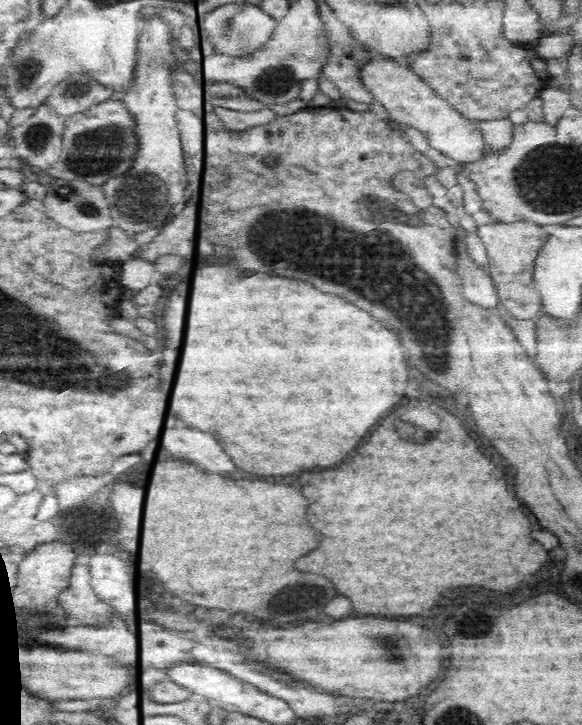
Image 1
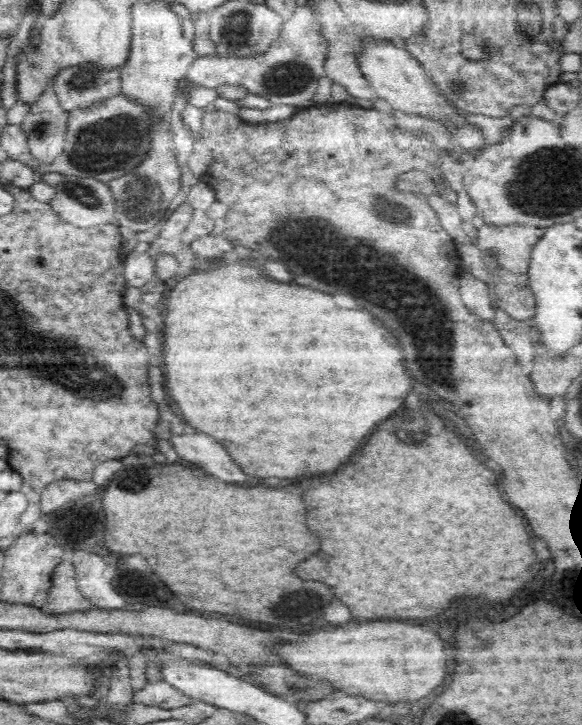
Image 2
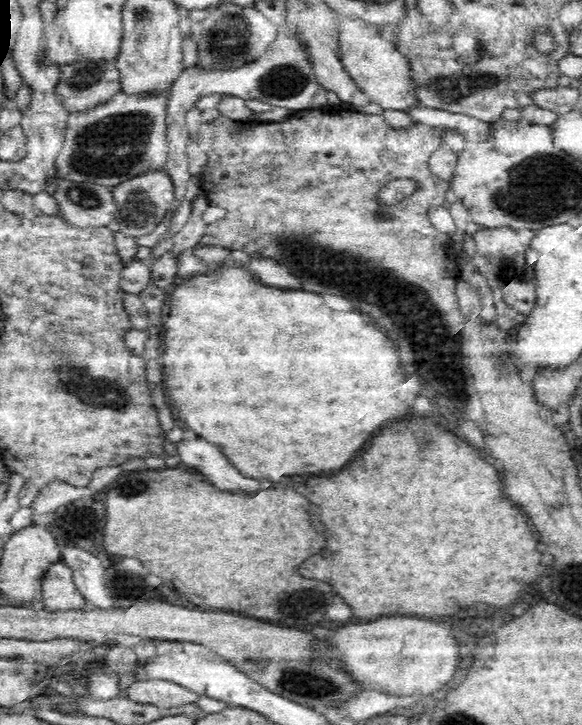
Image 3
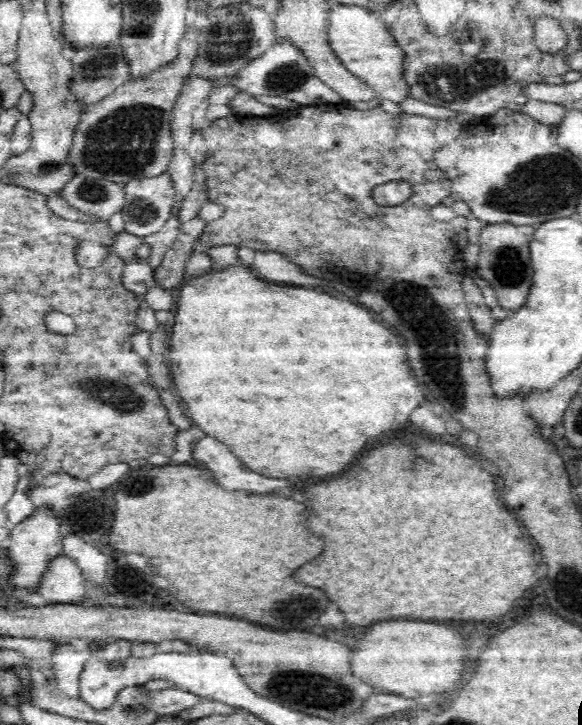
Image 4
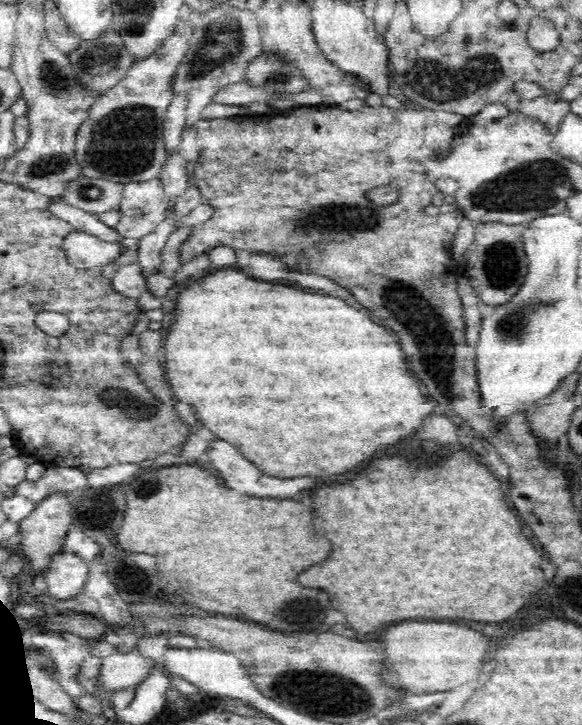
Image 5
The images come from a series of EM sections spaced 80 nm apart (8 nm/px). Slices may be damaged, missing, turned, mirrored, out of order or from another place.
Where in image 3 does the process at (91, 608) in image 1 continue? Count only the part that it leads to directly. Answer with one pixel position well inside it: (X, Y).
(60, 595)

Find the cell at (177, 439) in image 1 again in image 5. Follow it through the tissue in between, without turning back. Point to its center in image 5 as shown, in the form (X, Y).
(238, 473)

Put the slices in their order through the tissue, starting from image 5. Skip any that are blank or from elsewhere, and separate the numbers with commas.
5, 4, 3, 2, 1

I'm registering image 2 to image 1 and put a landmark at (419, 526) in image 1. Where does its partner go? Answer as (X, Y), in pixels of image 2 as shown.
(416, 529)

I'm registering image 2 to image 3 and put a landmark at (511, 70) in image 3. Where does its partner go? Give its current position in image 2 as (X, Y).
(515, 66)

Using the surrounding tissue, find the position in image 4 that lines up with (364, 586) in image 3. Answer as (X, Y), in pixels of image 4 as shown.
(360, 590)

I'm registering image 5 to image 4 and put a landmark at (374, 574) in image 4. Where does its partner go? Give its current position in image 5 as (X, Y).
(380, 574)

